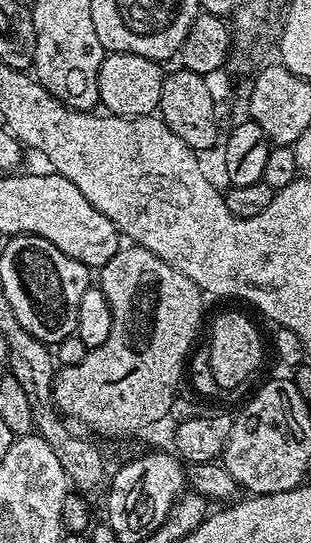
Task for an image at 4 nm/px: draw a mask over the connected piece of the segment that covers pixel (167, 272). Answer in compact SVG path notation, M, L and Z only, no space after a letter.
M126 244L107 263L100 266L99 287L107 295L111 307L111 335L107 343L88 350L82 361L56 370L53 380L53 399L66 418L74 417L89 429L105 437L129 437L169 413L177 388L187 373L187 358L198 340L197 328L201 325L201 297L203 290L187 275L175 271L159 255L147 251L142 245Z

